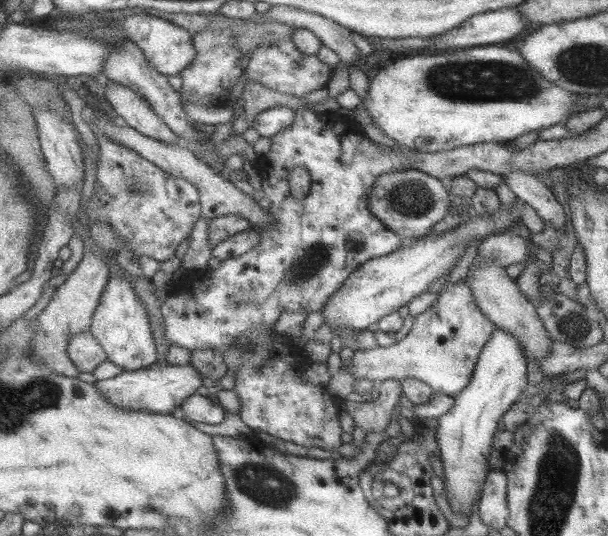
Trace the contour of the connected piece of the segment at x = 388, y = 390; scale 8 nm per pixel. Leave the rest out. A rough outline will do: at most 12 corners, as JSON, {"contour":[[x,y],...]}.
{"contour":[[402,381],[381,382],[371,404],[345,400],[355,426],[370,436],[388,428],[405,394]]}

